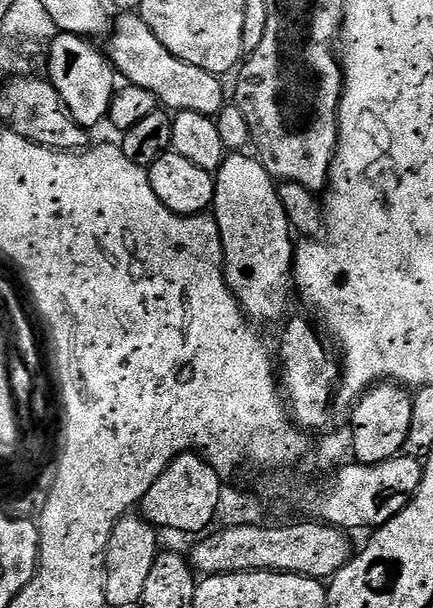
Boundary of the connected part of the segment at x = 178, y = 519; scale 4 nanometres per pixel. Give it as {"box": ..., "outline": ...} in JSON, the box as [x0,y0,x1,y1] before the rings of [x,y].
{"box":[138,451,222,536],"outline":[[[184,451],[178,457],[174,457],[174,461],[170,461],[162,477],[158,477],[154,485],[150,485],[150,489],[138,504],[138,511],[147,523],[151,523],[157,529],[182,529],[186,533],[199,536],[216,523],[221,486],[222,476],[201,455],[195,451]]]}

